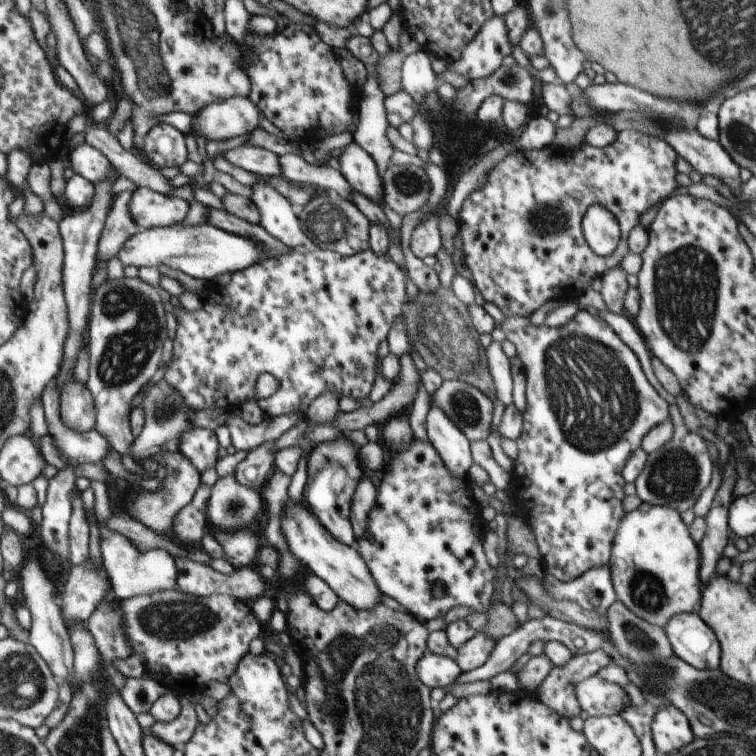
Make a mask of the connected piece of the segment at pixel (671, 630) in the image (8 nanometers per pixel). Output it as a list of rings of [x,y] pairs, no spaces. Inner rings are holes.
[[[698,613],[673,616],[664,630],[673,654],[698,670],[716,670],[721,663],[721,644]]]

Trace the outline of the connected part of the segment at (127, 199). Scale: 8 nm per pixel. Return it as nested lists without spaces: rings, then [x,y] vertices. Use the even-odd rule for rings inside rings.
[[[125,191],[116,195],[113,200],[112,209],[109,210],[109,216],[99,240],[97,252],[99,266],[116,257],[125,242],[141,230],[129,213],[132,196],[133,193]]]

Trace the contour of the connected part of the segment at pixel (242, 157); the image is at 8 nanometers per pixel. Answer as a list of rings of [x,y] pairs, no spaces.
[[[240,145],[221,154],[234,166],[240,166],[248,172],[265,177],[280,177],[281,166],[279,156],[262,147]]]

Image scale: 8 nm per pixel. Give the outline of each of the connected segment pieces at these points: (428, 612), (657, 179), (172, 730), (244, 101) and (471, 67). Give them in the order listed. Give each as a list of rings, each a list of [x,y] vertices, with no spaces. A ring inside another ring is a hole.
[[[415,438],[405,451],[391,455],[392,461],[382,470],[384,477],[377,491],[375,507],[369,514],[366,532],[355,544],[378,588],[407,608],[412,616],[416,614],[426,621],[445,616],[455,606],[469,606],[472,613],[488,611],[495,592],[494,572],[483,549],[486,523],[481,516],[482,507],[470,494],[472,484],[450,474],[430,442]],[[436,581],[446,585],[444,598],[435,598],[432,594]]]
[[[634,129],[621,130],[613,143],[602,148],[596,148],[590,144],[584,144],[582,147],[574,150],[566,150],[554,144],[541,148],[540,150],[522,149],[518,146],[518,143],[516,143],[516,146],[517,149],[510,154],[510,156],[507,156],[496,168],[492,169],[492,172],[488,175],[487,183],[480,190],[474,191],[464,201],[462,210],[460,211],[458,227],[462,233],[462,240],[464,242],[466,264],[472,271],[476,286],[482,293],[482,296],[484,296],[487,302],[492,302],[492,304],[498,306],[505,317],[513,317],[514,315],[530,317],[533,312],[536,312],[540,306],[549,300],[559,302],[571,300],[577,302],[578,298],[584,294],[584,290],[590,288],[595,278],[602,277],[607,270],[620,265],[624,256],[630,252],[628,248],[628,235],[634,226],[640,225],[640,216],[642,216],[646,210],[650,210],[650,208],[656,206],[656,204],[662,204],[672,193],[680,188],[677,181],[677,174],[679,172],[676,171],[676,158],[678,158],[678,154],[663,138],[658,138],[652,133],[638,132]],[[593,204],[599,204],[611,210],[620,225],[620,242],[616,250],[614,250],[612,254],[608,254],[608,256],[598,256],[590,246],[588,246],[583,235],[581,222],[584,213],[588,210],[588,207]]]
[[[188,703],[185,706],[182,705],[180,716],[173,721],[157,722],[151,728],[142,730],[145,735],[157,736],[157,739],[171,744],[175,750],[183,751],[185,744],[192,738],[200,723],[194,711],[194,705]]]
[[[232,97],[203,106],[192,116],[191,132],[208,141],[248,136],[259,126],[261,112],[248,97]]]
[[[493,13],[473,40],[461,50],[461,56],[450,61],[448,71],[462,73],[471,80],[481,79],[497,71],[502,60],[512,55],[512,50],[505,18]]]

